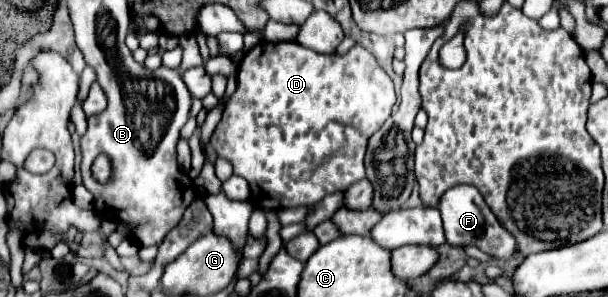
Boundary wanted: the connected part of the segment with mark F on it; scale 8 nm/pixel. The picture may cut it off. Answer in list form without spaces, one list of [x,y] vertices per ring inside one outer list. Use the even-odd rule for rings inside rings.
[[[449,187],[441,199],[437,209],[441,211],[443,217],[443,229],[445,229],[445,239],[449,245],[453,247],[467,247],[467,245],[475,245],[481,251],[493,255],[495,259],[509,259],[517,253],[515,247],[515,237],[509,235],[509,231],[497,221],[497,217],[493,215],[493,211],[487,207],[487,203],[483,201],[481,193],[475,187]]]

